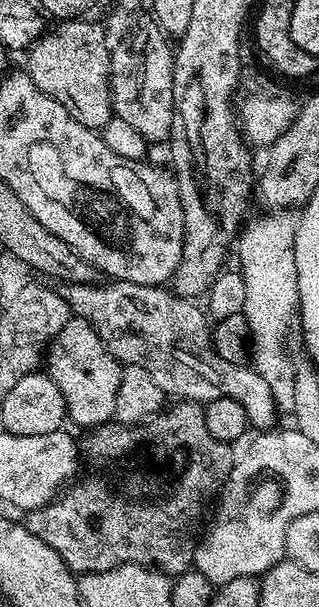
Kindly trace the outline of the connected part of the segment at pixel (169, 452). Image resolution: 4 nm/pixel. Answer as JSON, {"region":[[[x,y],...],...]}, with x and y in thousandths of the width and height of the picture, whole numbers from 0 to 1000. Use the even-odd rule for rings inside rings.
{"region":[[[555,659],[442,699],[342,697],[298,702],[279,713],[257,727],[276,786],[241,784],[172,825],[97,840],[82,853],[91,875],[169,901],[194,914],[194,928],[241,947],[345,941],[373,931],[455,931],[530,947],[577,944],[614,923],[627,857],[652,830],[658,839],[680,824],[734,764],[724,738],[671,723],[646,705],[639,667]]]}

